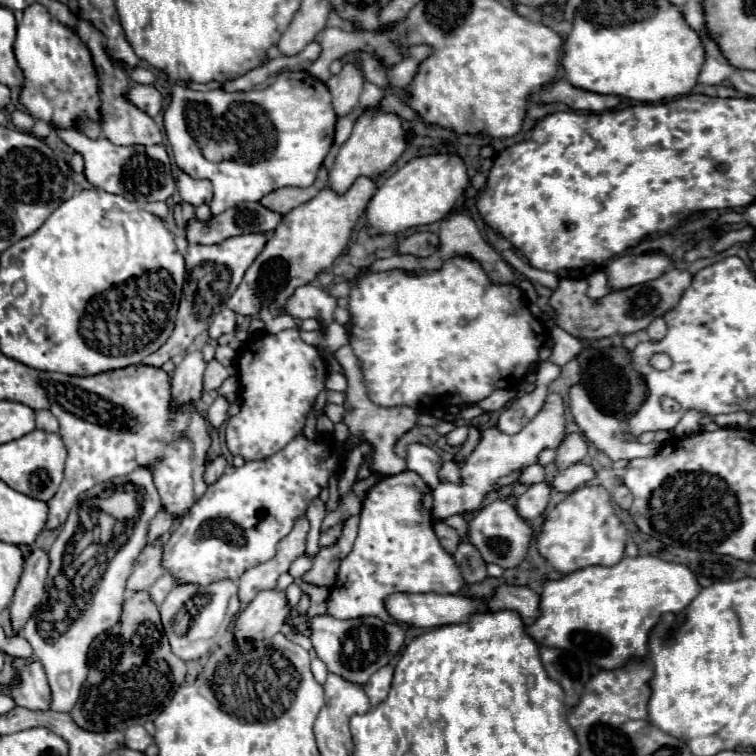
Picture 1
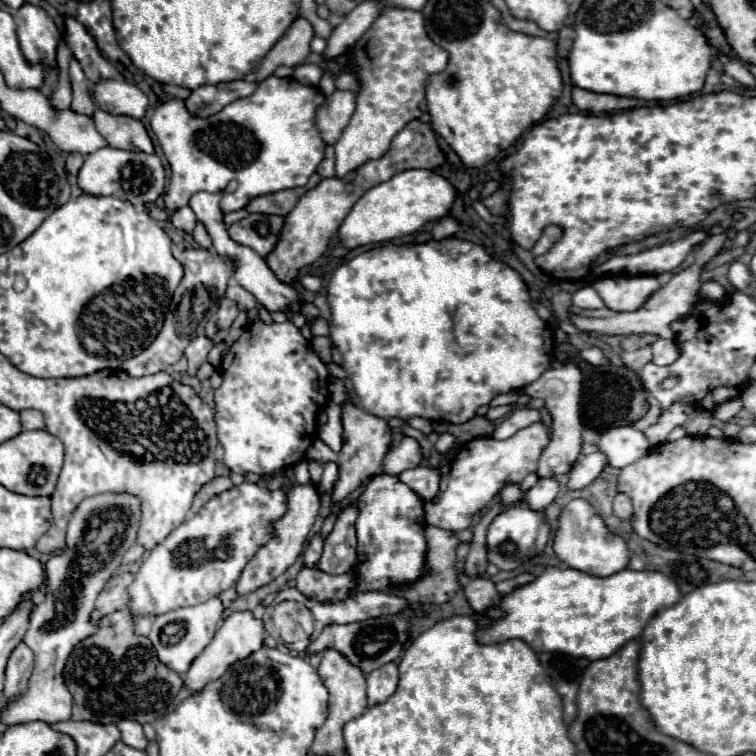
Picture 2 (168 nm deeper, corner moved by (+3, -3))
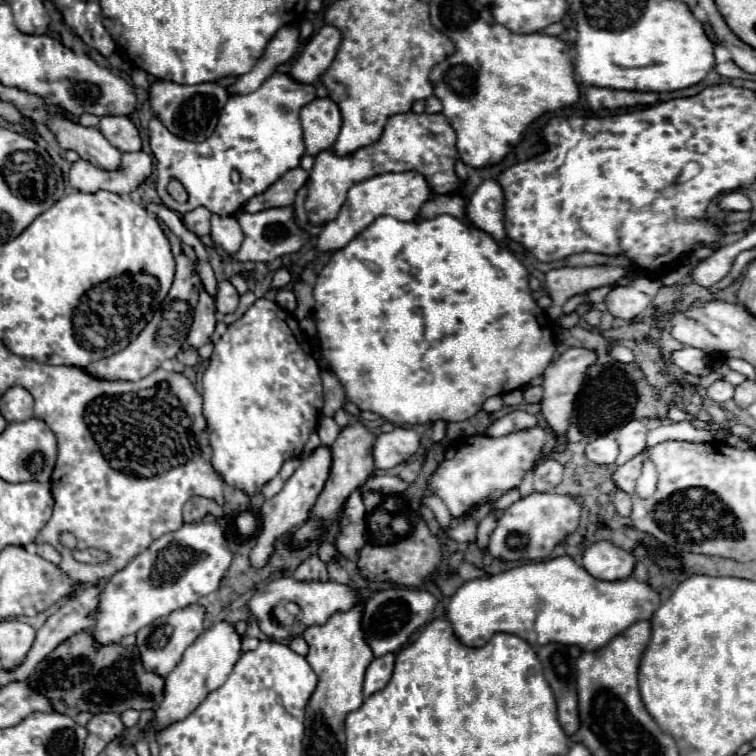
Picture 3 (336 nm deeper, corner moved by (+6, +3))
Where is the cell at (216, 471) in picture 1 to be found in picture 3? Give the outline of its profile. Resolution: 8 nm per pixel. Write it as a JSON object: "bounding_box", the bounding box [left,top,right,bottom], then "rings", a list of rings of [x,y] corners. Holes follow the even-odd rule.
{"bounding_box":[184,496,224,522],"rings":[[[202,496],[190,498],[184,506],[184,522],[198,522],[206,514],[214,514],[216,518],[220,518],[224,514],[224,508],[216,500],[206,500]]]}

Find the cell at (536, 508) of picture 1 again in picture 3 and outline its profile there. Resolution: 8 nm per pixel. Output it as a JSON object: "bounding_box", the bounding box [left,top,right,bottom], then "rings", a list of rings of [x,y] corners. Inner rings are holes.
{"bounding_box":[534,460,564,492],"rings":[[[544,460],[534,470],[534,492],[552,492],[562,482],[564,468],[556,460]]]}

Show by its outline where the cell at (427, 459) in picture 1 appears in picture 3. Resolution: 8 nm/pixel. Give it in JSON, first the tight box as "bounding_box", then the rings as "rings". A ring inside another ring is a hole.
{"bounding_box":[374,428,418,470],"rings":[[[394,428],[388,434],[380,434],[374,444],[376,468],[390,470],[406,462],[418,450],[418,434],[412,428]]]}

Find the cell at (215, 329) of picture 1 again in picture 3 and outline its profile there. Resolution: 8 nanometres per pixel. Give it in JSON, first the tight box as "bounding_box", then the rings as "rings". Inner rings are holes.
{"bounding_box":[216,282,238,314],"rings":[[[220,282],[220,290],[216,296],[216,310],[220,314],[232,314],[238,306],[238,292],[230,282]]]}

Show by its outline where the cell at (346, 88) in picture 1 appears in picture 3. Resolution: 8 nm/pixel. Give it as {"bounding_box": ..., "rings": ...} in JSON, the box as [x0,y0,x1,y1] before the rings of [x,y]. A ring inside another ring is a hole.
{"bounding_box":[300,98,342,156],"rings":[[[316,98],[300,110],[304,128],[306,152],[316,156],[318,152],[332,148],[342,128],[340,108],[330,98]]]}

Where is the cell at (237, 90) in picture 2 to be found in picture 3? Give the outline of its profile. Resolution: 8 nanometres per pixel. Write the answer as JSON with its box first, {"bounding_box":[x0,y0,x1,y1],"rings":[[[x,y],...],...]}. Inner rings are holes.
{"bounding_box":[150,80,230,142],"rings":[[[158,80],[156,84],[150,86],[152,112],[162,120],[162,124],[172,134],[186,138],[186,140],[192,140],[192,142],[202,142],[214,132],[216,122],[218,122],[214,118],[224,108],[228,96],[230,96],[228,88],[220,86],[218,82],[204,82],[204,84],[196,84],[196,86],[186,86],[186,84]]]}

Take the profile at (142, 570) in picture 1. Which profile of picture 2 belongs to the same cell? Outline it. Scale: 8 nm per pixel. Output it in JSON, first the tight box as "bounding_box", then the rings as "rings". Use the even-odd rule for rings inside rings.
{"bounding_box":[91,572,133,620],"rings":[[[121,572],[115,574],[103,588],[103,592],[97,596],[95,610],[91,612],[91,620],[101,620],[103,616],[109,616],[111,612],[125,608],[125,590],[129,582],[133,580],[133,574]]]}

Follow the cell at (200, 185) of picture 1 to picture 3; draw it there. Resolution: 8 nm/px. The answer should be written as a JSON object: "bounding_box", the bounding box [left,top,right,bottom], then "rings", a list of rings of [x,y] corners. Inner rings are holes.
{"bounding_box":[210,216,242,256],"rings":[[[214,216],[210,218],[210,226],[212,226],[212,240],[216,242],[216,246],[226,254],[226,256],[234,256],[240,246],[242,246],[242,230],[238,226],[238,222],[232,216]]]}

